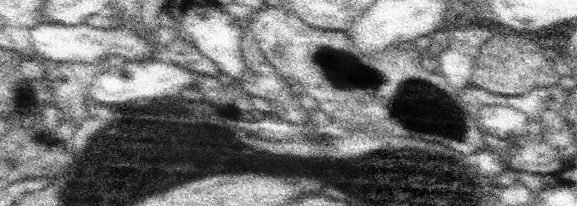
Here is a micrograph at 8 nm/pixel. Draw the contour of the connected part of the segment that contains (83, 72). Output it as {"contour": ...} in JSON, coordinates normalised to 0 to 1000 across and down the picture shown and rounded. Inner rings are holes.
{"contour":[[[180,286],[177,306],[106,301],[102,320],[78,354],[97,461],[95,510],[107,563],[104,602],[113,587],[137,612],[154,563],[149,515],[156,408],[172,354],[191,335],[194,306]]]}

